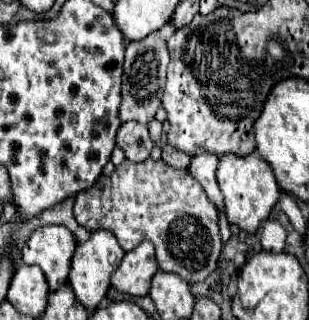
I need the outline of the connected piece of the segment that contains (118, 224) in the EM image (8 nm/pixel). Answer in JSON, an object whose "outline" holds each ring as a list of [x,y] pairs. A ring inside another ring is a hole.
{"outline":[[[151,158],[135,164],[123,160],[111,176],[101,176],[95,186],[81,190],[75,196],[73,206],[75,220],[79,226],[85,226],[89,232],[95,232],[99,228],[107,228],[115,234],[121,248],[125,252],[133,250],[143,242],[143,238],[151,240],[155,246],[157,262],[163,272],[179,274],[189,284],[203,282],[209,274],[215,272],[219,254],[221,254],[221,236],[219,236],[219,212],[213,206],[213,202],[207,198],[205,190],[187,174],[187,170],[177,170],[167,166],[165,162],[153,162]]]}

